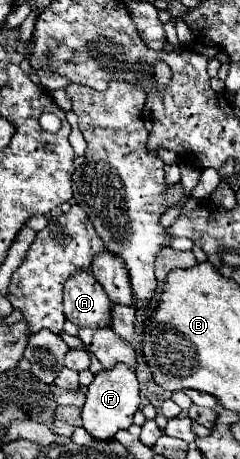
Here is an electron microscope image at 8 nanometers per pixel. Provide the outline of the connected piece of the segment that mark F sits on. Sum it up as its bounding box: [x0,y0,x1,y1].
[82,363,140,441]

